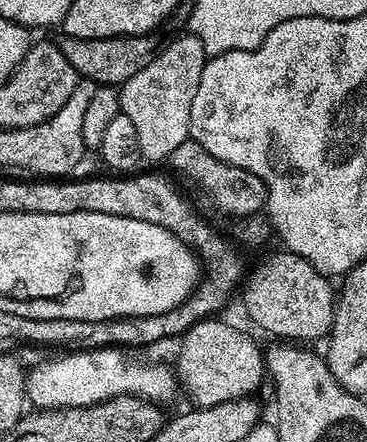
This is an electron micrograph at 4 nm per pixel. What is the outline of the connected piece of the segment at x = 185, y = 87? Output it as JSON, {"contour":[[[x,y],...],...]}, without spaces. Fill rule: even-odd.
{"contour":[[[181,33],[177,39],[168,44],[164,51],[160,51],[135,77],[131,77],[126,83],[121,84],[119,94],[121,97],[121,114],[131,120],[131,125],[139,133],[139,145],[141,146],[141,158],[147,164],[164,164],[175,148],[183,145],[183,141],[189,138],[189,126],[191,125],[191,101],[195,101],[195,93],[199,93],[199,77],[203,77],[203,69],[207,62],[207,56],[203,49],[203,41],[192,33]]]}

